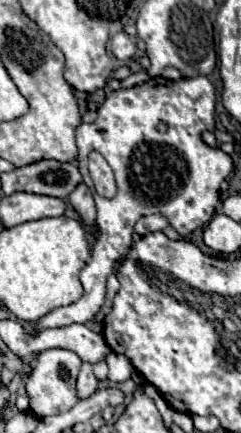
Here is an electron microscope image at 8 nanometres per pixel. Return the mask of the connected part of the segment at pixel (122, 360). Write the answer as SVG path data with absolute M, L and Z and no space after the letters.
M111 352L111 354L105 358L105 362L107 362L107 366L109 366L109 380L113 380L113 382L123 382L123 380L131 378L133 366L131 366L129 358Z

